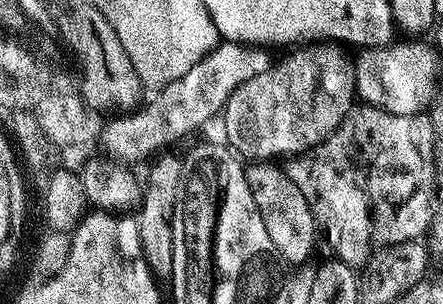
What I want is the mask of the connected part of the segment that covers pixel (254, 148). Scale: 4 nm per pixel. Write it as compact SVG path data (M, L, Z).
M291 55L288 59L283 59L276 62L265 73L257 73L257 77L253 77L253 81L249 81L245 85L241 85L236 91L231 94L229 101L224 105L221 112L221 120L223 119L223 131L227 134L226 142L230 144L232 148L244 160L247 161L275 161L278 160L278 155L282 157L298 157L303 154L304 151L314 149L316 145L322 143L324 139L327 139L341 126L343 118L346 115L350 115L353 110L353 104L356 102L357 96L355 94L355 72L352 64L347 63L343 59L338 59L335 55Z

